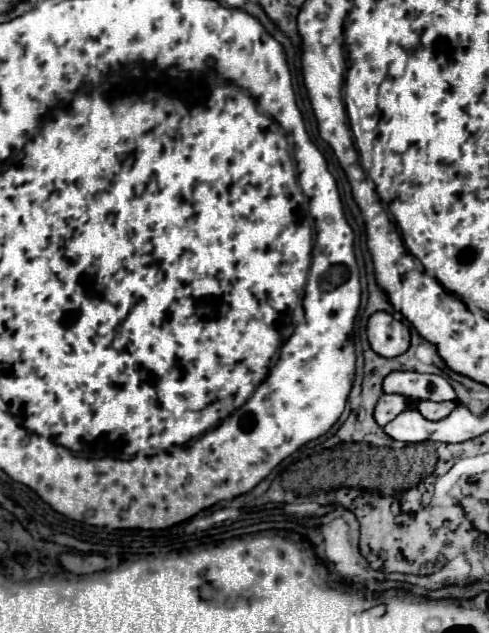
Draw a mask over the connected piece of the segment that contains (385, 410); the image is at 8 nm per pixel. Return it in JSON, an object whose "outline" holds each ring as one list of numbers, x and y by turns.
{"outline":[[382,395,376,411,374,411,374,419,378,425,386,425,390,423,398,413,404,411,404,397,402,395]]}

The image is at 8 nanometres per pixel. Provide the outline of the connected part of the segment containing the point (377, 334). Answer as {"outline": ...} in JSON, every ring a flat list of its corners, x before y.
{"outline":[[384,311,368,319,366,333,372,349,382,357,398,357,410,347,410,329]]}

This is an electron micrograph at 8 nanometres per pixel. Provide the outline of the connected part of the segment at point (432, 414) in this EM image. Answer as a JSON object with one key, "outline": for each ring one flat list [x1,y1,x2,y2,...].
{"outline":[[420,401,418,403,418,409,420,413,430,419,430,421,440,421,444,417,450,415,450,411,454,409,454,403,452,401,444,401,444,403,434,403,434,401]]}

